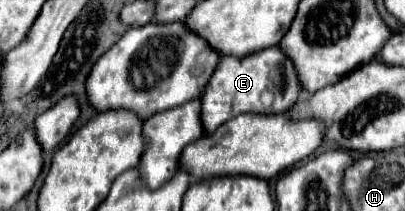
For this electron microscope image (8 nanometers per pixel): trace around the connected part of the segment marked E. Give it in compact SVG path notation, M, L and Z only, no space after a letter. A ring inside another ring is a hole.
M279 47L263 49L245 59L223 57L217 63L213 75L209 77L207 85L203 87L203 91L199 95L203 131L205 131L205 135L211 135L225 121L235 119L237 115L243 115L243 113L281 115L299 99L299 93L301 93L301 87L297 83L293 63L279 51ZM265 93L273 95L271 103L265 101Z

